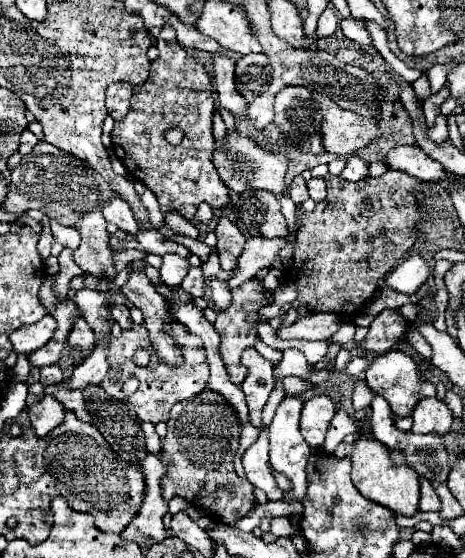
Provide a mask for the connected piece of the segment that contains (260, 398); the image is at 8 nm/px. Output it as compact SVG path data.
M249 349L247 353L243 353L243 363L249 369L247 379L243 381L241 389L245 393L245 401L249 405L249 415L251 415L251 425L257 429L263 429L263 421L261 421L261 411L267 403L267 397L273 389L273 365L257 351Z

